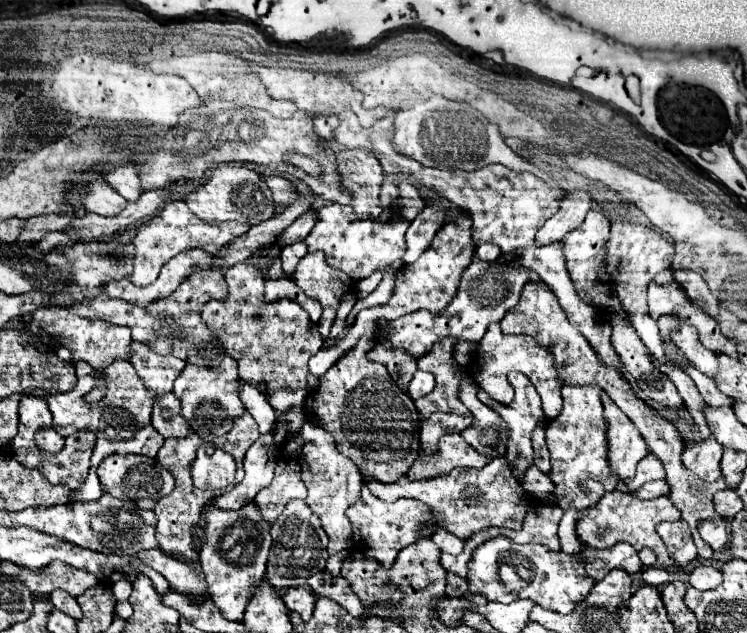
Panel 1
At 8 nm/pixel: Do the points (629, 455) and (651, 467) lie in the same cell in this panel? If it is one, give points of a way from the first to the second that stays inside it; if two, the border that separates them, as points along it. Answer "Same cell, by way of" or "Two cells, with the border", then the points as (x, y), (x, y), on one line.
Two cells, with the border (621, 486), (633, 479), (637, 466), (649, 452)

